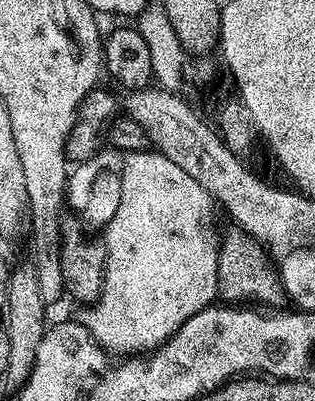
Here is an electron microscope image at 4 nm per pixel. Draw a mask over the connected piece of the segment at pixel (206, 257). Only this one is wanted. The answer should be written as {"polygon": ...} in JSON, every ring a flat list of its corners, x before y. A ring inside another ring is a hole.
{"polygon":[[156,150,128,153,123,160,123,179,121,180,121,204,117,204,117,216,106,226,105,245,107,247,107,268,103,273,103,291,95,299,94,303,86,307,81,315,81,321,96,342,112,356,139,356,144,352,156,350,162,342,169,340,189,316,201,312,207,306,216,301,219,294,219,277,217,276,217,264,219,263,220,235,215,235,215,230,210,226,211,206,213,200,208,196,201,184,194,180,189,172,184,172,173,160]]}

